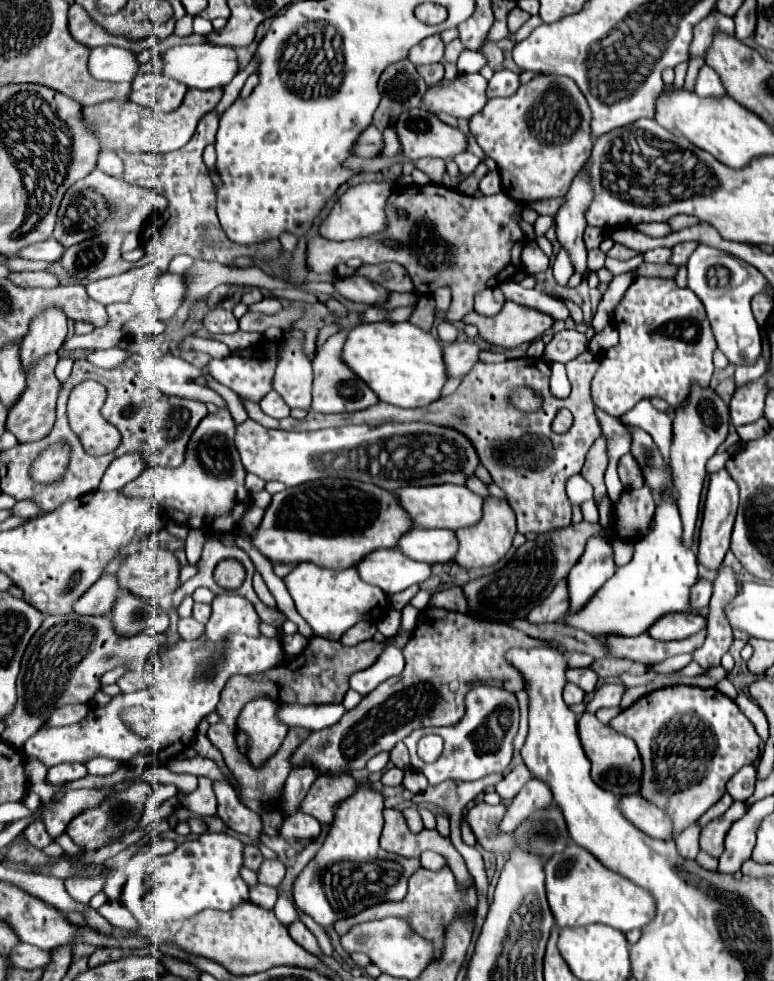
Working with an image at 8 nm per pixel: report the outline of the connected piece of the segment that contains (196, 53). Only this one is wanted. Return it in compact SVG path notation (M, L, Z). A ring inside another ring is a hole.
M178 45L170 47L162 57L162 73L168 77L196 89L214 89L226 87L238 75L238 55L232 47L218 47L218 45Z

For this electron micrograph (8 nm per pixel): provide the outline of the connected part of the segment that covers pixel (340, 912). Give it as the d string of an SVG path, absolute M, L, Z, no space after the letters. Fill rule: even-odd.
M358 785L358 791L348 803L340 803L322 849L294 879L292 895L296 907L308 913L318 925L328 927L338 919L348 919L378 903L404 899L412 873L406 869L406 859L390 855L378 845L384 823L382 809L382 795Z

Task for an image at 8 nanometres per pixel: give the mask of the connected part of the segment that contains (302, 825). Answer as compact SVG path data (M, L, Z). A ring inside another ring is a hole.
M298 813L283 821L279 834L285 838L316 839L320 835L320 823L306 813Z

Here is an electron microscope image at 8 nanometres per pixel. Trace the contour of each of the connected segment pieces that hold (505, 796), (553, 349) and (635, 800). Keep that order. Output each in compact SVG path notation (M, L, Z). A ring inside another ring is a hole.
M516 765L510 773L504 775L504 779L496 785L496 793L502 797L502 803L508 805L516 793L532 779L532 773L528 771L526 765Z
M558 331L552 341L544 349L544 357L548 361L568 363L588 351L588 339L584 333L578 331Z
M624 795L620 799L620 811L628 817L640 831L654 839L670 839L674 837L672 819L668 819L666 811L660 811L654 803L648 803L642 795Z

